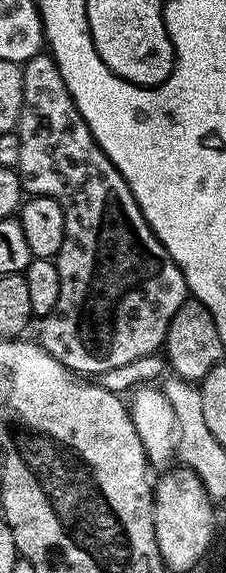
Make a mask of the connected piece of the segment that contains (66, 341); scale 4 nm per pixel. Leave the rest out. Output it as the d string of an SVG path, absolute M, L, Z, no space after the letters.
M41 54L23 65L23 69L24 101L22 102L18 125L20 141L22 142L22 158L18 169L20 181L23 182L25 193L28 196L49 196L58 201L64 208L64 217L66 218L66 234L62 238L62 250L55 258L58 278L60 279L58 306L54 306L54 310L49 316L43 317L41 324L44 325L40 328L40 336L38 335L39 343L43 344L44 349L54 358L58 358L58 362L65 364L73 374L92 374L88 372L99 374L106 370L114 370L114 366L126 366L126 362L134 362L134 358L159 353L168 333L170 322L174 318L174 314L178 314L178 306L182 306L182 302L189 299L190 296L188 283L184 280L182 270L176 265L174 258L170 258L166 246L162 246L162 242L152 232L152 227L146 222L126 178L122 178L122 174L114 166L114 162L110 162L108 155L100 149L98 142L90 134L90 130L74 102L55 60L52 59L51 55Z

